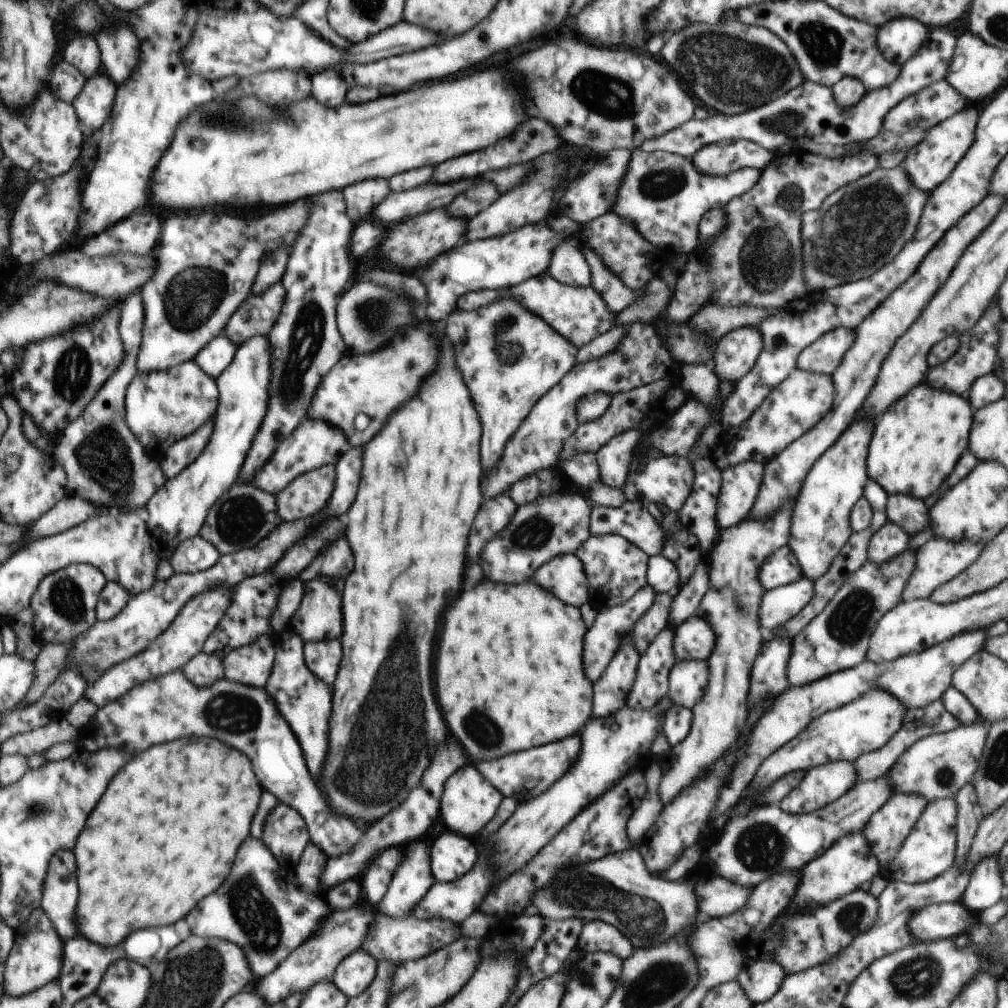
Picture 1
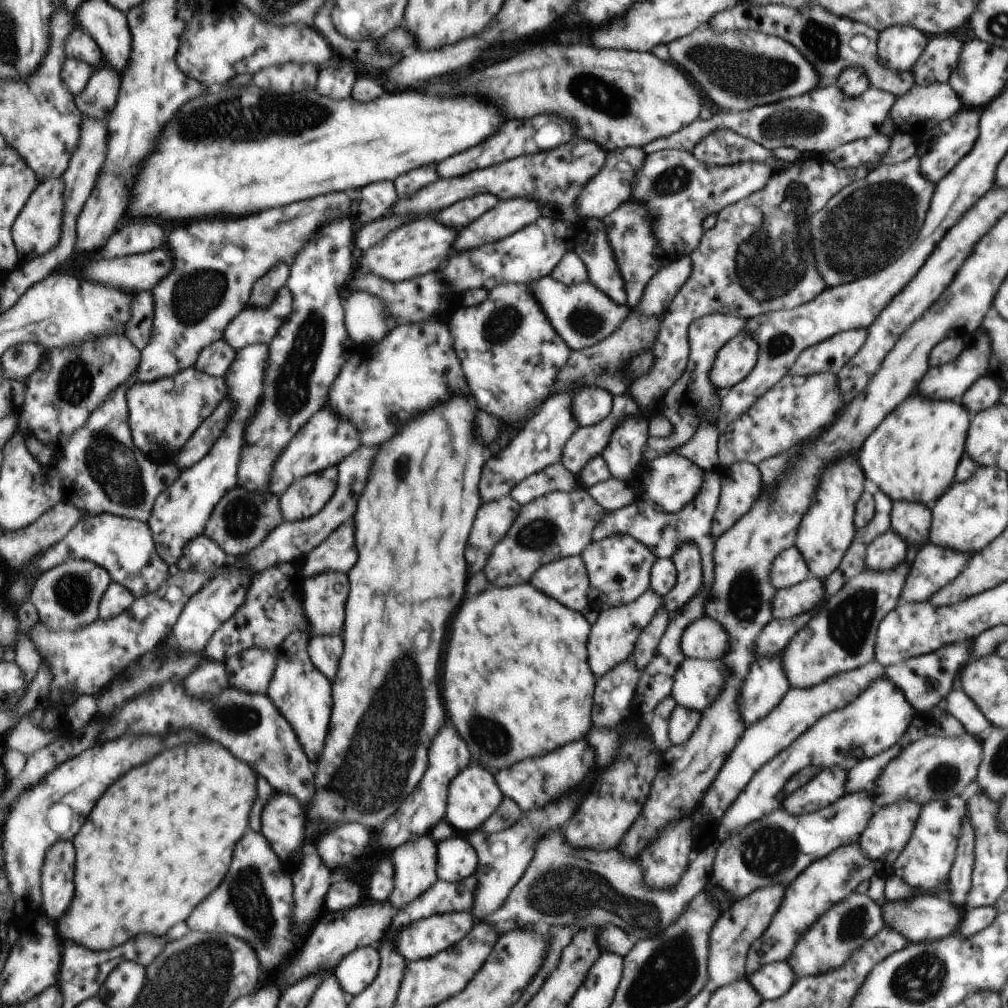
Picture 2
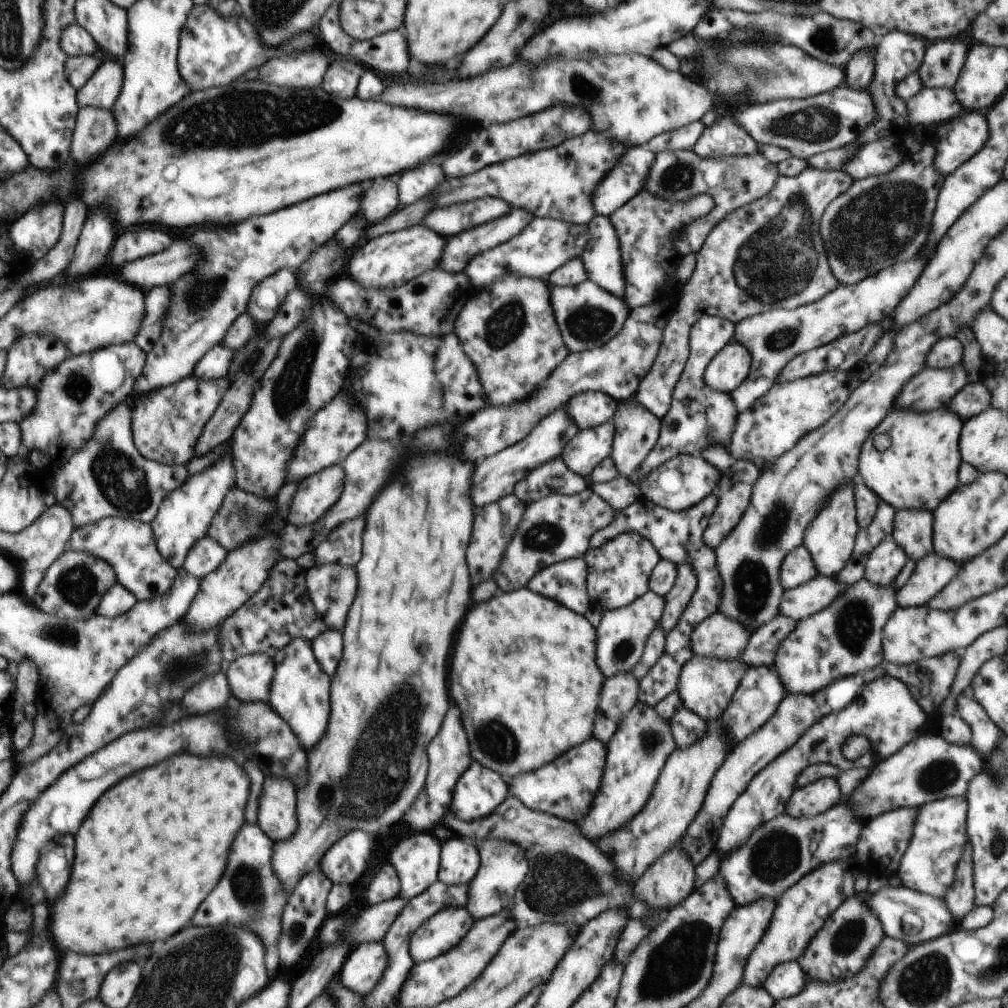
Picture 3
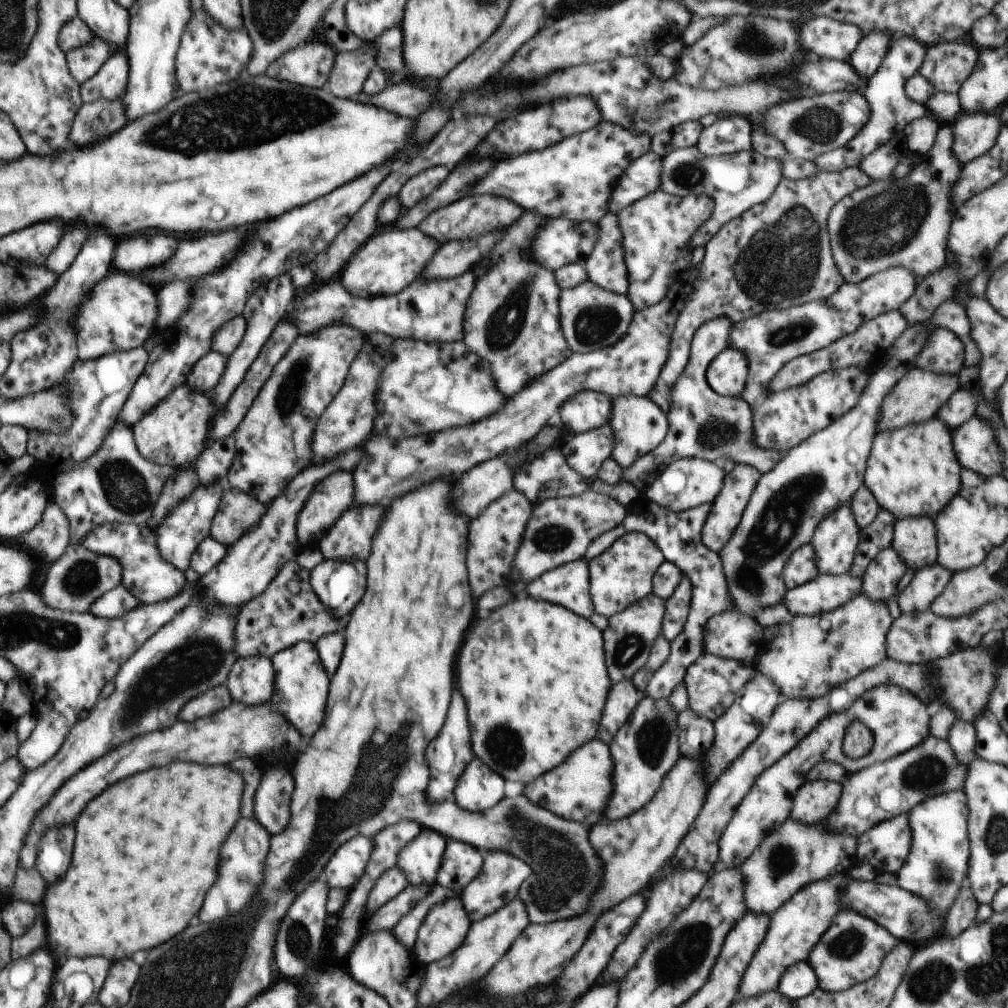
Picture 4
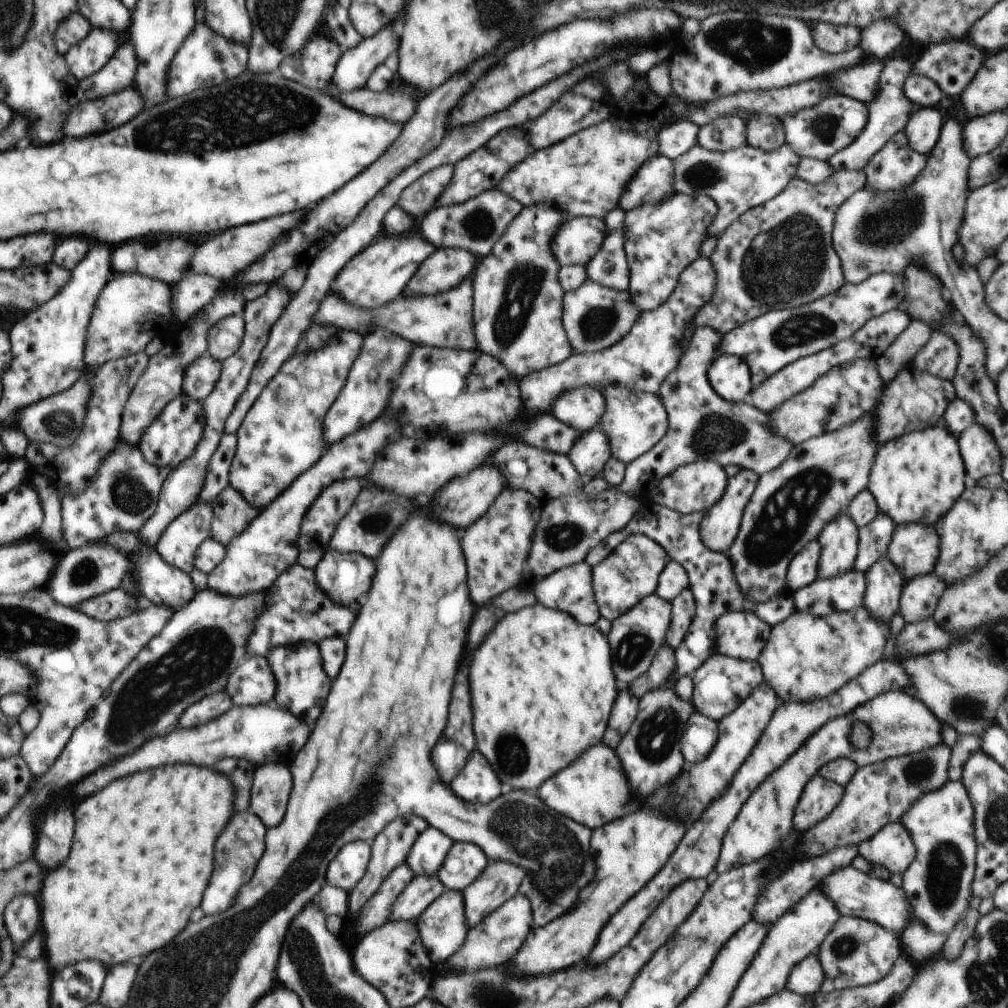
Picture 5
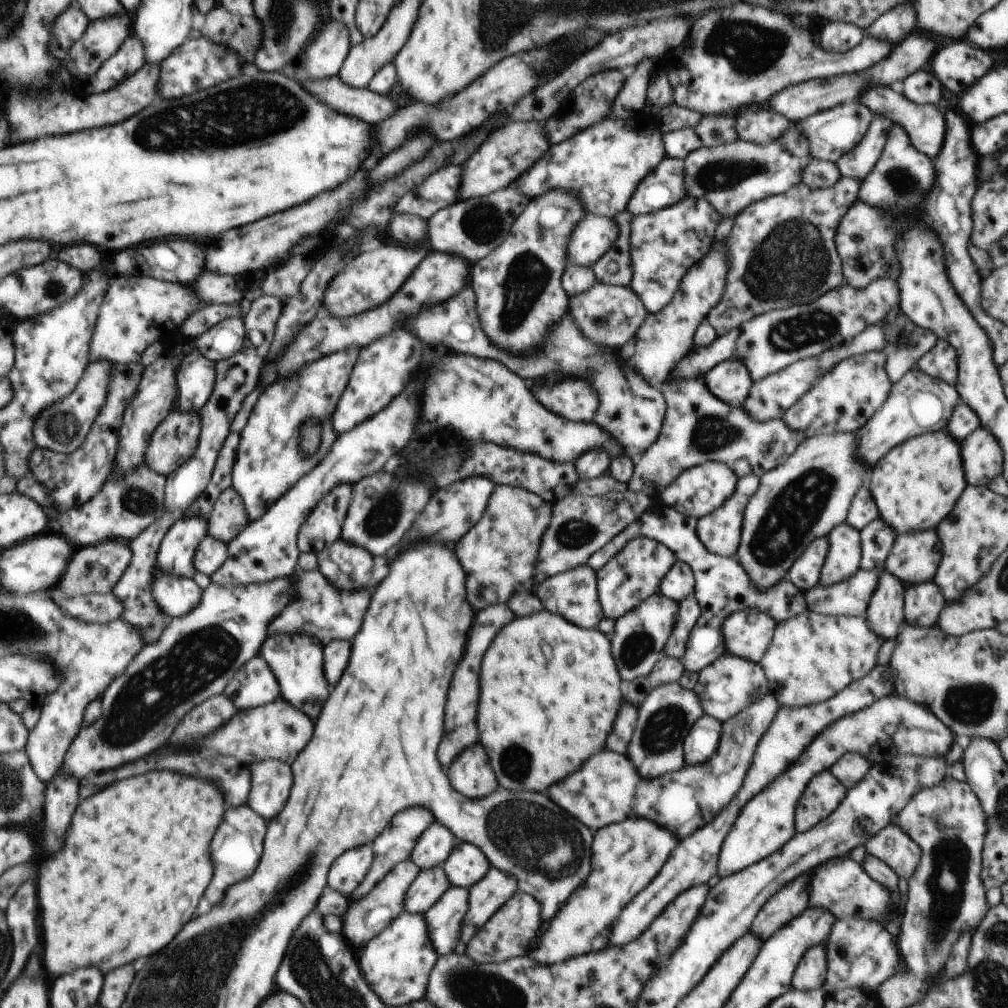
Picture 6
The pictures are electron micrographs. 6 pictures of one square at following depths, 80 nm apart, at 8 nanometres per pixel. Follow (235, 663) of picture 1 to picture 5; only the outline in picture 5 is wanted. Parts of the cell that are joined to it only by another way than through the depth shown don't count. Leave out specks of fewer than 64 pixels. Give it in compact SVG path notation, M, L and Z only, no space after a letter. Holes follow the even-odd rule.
M248 656L229 679L225 692L235 706L265 705L274 701L276 680L266 657Z

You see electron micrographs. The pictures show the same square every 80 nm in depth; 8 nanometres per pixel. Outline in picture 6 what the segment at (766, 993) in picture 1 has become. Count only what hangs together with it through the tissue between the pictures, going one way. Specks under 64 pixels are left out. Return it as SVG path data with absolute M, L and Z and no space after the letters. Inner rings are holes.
M824 943L810 948L792 974L792 989L808 992L821 988L826 982L827 962Z

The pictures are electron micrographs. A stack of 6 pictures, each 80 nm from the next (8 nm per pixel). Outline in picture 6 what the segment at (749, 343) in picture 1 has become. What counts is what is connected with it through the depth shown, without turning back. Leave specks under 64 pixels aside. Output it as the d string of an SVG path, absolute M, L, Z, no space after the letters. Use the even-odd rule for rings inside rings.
M734 358L724 360L708 370L704 381L706 388L716 398L734 407L743 407L753 384L746 366Z

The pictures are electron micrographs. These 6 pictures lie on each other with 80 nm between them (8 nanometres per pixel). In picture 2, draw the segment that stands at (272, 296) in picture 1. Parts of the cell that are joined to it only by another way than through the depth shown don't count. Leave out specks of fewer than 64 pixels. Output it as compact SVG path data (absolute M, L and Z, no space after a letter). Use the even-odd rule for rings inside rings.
M282 288L278 298L272 302L270 310L244 310L242 318L230 324L225 330L224 340L237 351L253 344L270 344L278 334L282 322L288 320L292 312L292 294Z

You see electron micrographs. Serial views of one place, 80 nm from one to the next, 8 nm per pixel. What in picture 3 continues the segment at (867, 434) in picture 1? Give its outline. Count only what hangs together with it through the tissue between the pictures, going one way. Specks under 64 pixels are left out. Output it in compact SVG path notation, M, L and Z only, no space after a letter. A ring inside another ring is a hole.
M855 482L839 487L807 526L803 544L813 558L818 574L836 577L852 556L855 540L859 533L855 509Z

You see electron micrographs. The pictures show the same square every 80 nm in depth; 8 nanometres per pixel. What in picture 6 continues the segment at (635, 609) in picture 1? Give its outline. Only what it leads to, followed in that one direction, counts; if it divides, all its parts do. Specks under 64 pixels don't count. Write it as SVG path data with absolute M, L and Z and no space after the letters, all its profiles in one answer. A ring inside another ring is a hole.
M660 592L615 621L614 631L608 636L612 656L622 681L634 684L638 678L647 676L664 655L664 648L674 629L678 616L678 603Z

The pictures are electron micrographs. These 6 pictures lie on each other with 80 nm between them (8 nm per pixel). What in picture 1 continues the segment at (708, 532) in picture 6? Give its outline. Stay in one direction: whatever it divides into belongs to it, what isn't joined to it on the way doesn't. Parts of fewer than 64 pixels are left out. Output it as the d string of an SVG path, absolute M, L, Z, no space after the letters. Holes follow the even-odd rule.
M752 460L721 471L721 489L715 516L720 530L747 518L758 496L764 473L764 463Z

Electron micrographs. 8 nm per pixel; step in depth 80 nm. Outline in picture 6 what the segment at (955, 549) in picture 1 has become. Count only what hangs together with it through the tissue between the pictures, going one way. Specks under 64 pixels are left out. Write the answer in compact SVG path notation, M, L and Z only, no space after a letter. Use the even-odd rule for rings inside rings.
M933 581L910 584L904 592L905 623L923 629L935 626L944 604L944 594Z

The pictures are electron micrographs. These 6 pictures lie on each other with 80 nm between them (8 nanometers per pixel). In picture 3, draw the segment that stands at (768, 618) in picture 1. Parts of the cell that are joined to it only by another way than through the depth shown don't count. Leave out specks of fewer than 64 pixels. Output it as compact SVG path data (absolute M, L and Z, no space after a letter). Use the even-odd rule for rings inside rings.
M817 574L796 588L786 589L779 612L800 621L830 606L843 592L836 577Z

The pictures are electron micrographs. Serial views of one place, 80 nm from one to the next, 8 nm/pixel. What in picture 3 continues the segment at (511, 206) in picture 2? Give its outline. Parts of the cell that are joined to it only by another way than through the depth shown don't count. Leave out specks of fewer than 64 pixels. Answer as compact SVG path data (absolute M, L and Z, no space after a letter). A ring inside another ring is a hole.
M511 208L511 210L506 218L497 218L494 222L471 228L447 239L446 252L440 258L440 268L450 274L462 272L476 254L508 242L520 234L534 218L526 210L520 208Z

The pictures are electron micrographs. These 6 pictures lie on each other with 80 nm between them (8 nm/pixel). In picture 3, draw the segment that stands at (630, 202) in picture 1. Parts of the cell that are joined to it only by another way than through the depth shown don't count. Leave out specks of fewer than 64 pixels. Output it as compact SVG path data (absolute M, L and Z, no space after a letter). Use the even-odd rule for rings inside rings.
M692 149L679 151L662 151L656 154L644 190L666 199L667 201L686 201L699 194L713 198L714 208L702 218L675 232L673 246L684 256L697 253L714 227L722 222L731 212L766 196L776 184L779 177L777 163L770 162L764 155L726 155L720 158L700 158Z

